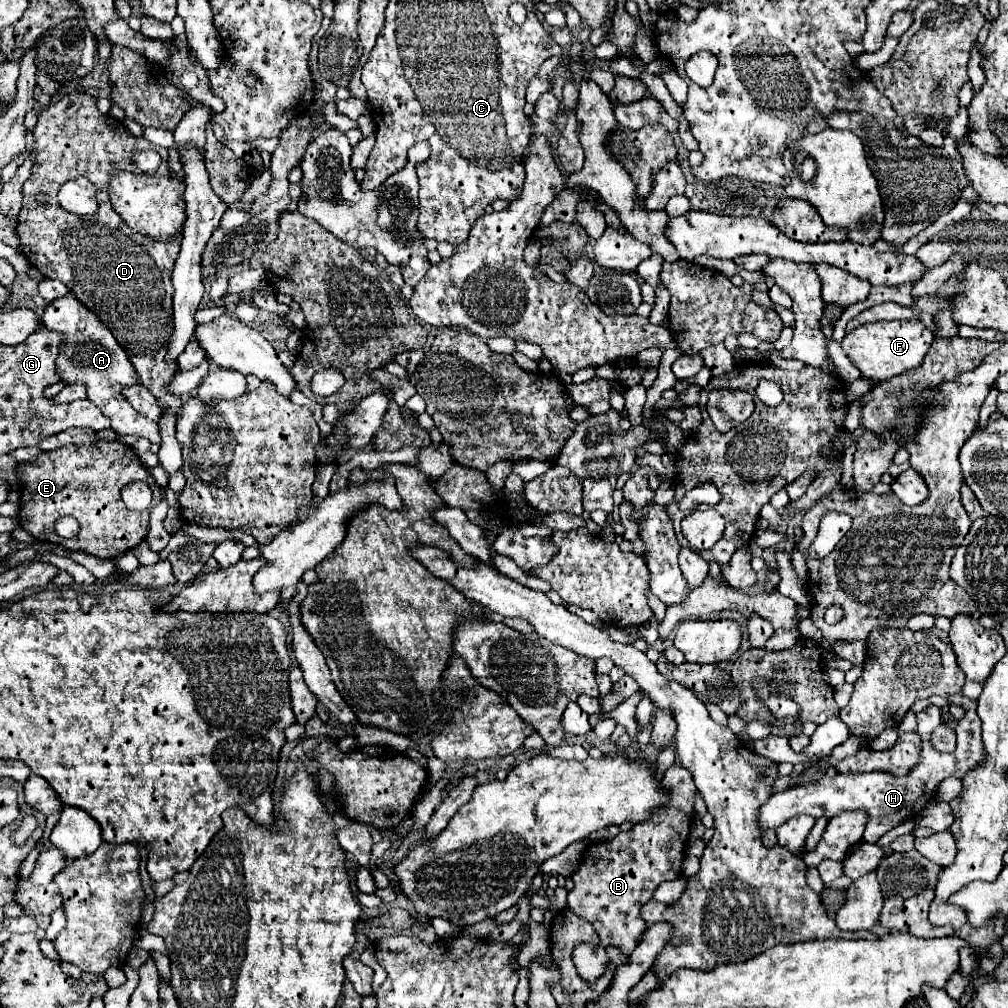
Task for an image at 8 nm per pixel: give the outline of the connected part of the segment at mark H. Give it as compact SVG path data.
M962 694L952 696L954 704L960 704L966 708L966 716L956 726L956 752L940 753L934 750L930 741L930 734L942 723L942 708L930 705L917 716L917 733L922 738L922 750L918 764L906 774L906 776L894 776L890 772L862 772L862 774L834 774L834 776L818 776L816 780L802 782L796 786L790 786L788 790L770 796L770 800L760 808L760 830L776 830L786 820L790 820L796 814L808 814L814 818L826 816L832 818L840 814L842 810L862 810L868 816L866 828L864 828L864 840L876 844L886 832L896 828L908 818L916 818L922 808L926 806L926 800L934 796L938 784L950 776L960 778L982 760L982 726L978 720L978 714L974 712L976 700L970 700Z

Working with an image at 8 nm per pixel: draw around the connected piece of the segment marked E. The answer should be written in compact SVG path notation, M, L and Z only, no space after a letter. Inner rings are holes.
M96 442L90 446L64 446L54 452L44 452L34 464L22 464L24 486L20 490L20 524L36 540L58 544L66 550L82 550L98 558L118 558L136 548L148 534L150 508L136 512L126 508L120 498L124 484L142 480L154 490L154 500L162 500L152 474L140 464L134 450L122 442ZM60 516L74 516L80 524L80 534L72 540L60 538L54 522Z

